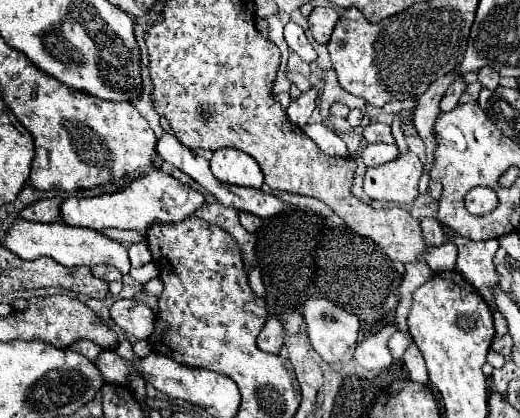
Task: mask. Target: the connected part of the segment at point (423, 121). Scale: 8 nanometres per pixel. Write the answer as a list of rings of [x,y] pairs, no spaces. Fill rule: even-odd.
[[[451,71],[449,75],[443,75],[441,79],[437,79],[419,99],[417,99],[417,107],[413,113],[415,119],[415,127],[419,131],[419,135],[423,137],[425,145],[427,145],[427,163],[425,163],[425,173],[429,173],[431,169],[431,159],[433,159],[433,149],[437,147],[437,143],[431,139],[431,129],[435,125],[435,119],[439,115],[439,101],[445,95],[447,87],[451,85],[451,81],[457,81],[461,77],[461,73]]]

